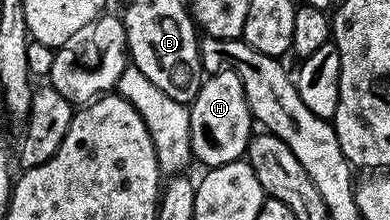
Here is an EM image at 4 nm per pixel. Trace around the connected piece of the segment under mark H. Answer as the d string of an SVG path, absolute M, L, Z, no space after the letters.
M217 71L208 74L189 108L191 154L196 160L200 159L204 163L202 165L204 168L229 165L246 156L247 142L253 134L253 120L245 97L245 89L241 85L241 77L237 77L237 73Z

